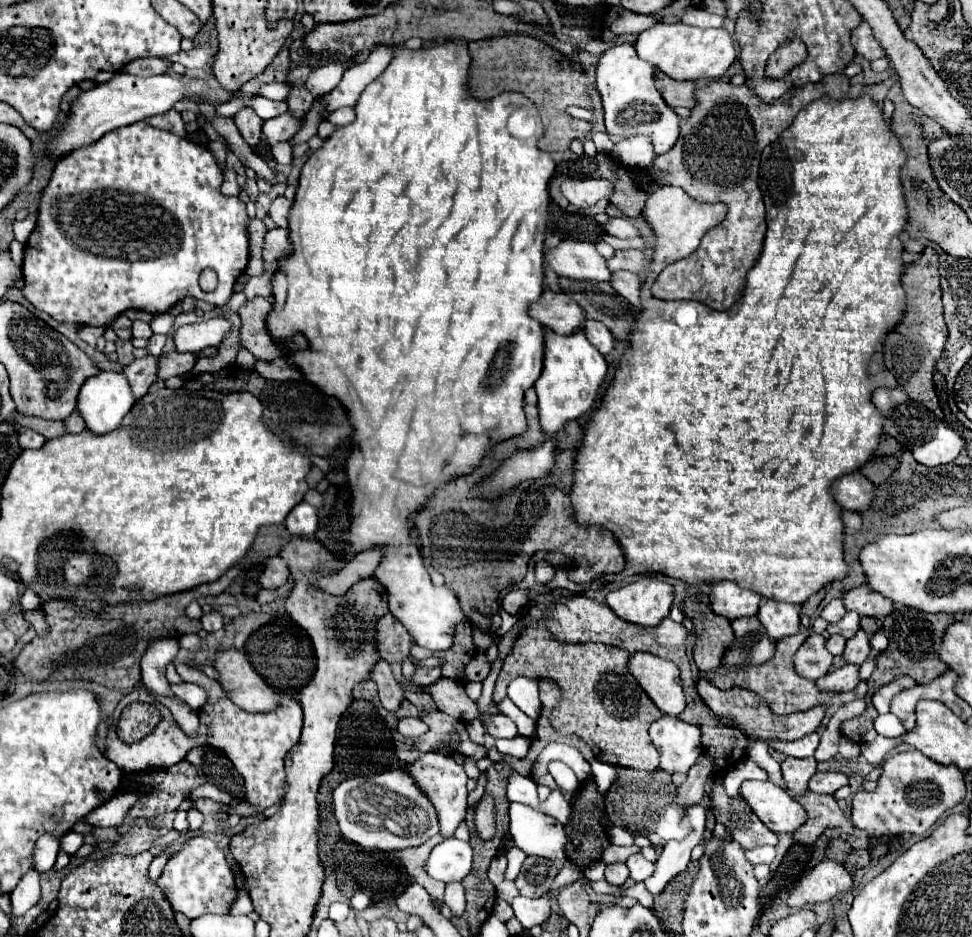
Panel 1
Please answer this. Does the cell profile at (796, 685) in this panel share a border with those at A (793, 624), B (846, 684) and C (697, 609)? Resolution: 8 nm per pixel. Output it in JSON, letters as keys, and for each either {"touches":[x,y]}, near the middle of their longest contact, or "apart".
{"A":{"touches":[788,636]},"B":{"touches":[820,690]},"C":{"touches":[709,671]}}

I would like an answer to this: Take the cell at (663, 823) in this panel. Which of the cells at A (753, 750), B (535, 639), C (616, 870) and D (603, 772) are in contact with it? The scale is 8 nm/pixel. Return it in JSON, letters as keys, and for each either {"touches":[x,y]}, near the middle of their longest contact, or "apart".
{"A":"apart","B":{"touches":[636,768]},"C":"apart","D":{"touches":[612,781]}}

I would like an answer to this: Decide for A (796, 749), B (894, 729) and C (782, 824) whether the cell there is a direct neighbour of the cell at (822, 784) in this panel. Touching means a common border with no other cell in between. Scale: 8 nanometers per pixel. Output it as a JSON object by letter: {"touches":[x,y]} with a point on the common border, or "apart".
{"A":"apart","B":"apart","C":"apart"}

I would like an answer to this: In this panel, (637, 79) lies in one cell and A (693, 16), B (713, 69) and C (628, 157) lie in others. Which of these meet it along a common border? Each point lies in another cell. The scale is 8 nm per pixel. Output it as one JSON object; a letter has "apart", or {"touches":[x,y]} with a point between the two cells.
{"A":"apart","B":{"touches":[642,59]},"C":{"touches":[642,134]}}

